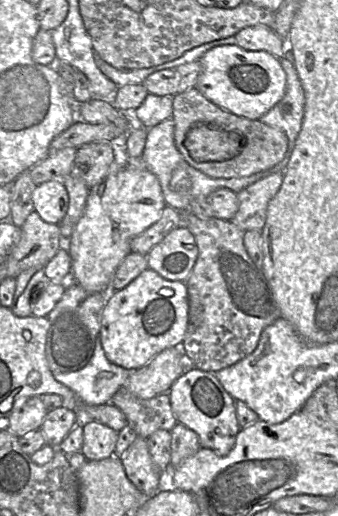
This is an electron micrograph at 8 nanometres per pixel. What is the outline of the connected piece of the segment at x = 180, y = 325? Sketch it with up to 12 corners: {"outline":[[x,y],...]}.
{"outline":[[147,268],[109,293],[101,345],[145,366],[181,347],[185,282]]}

